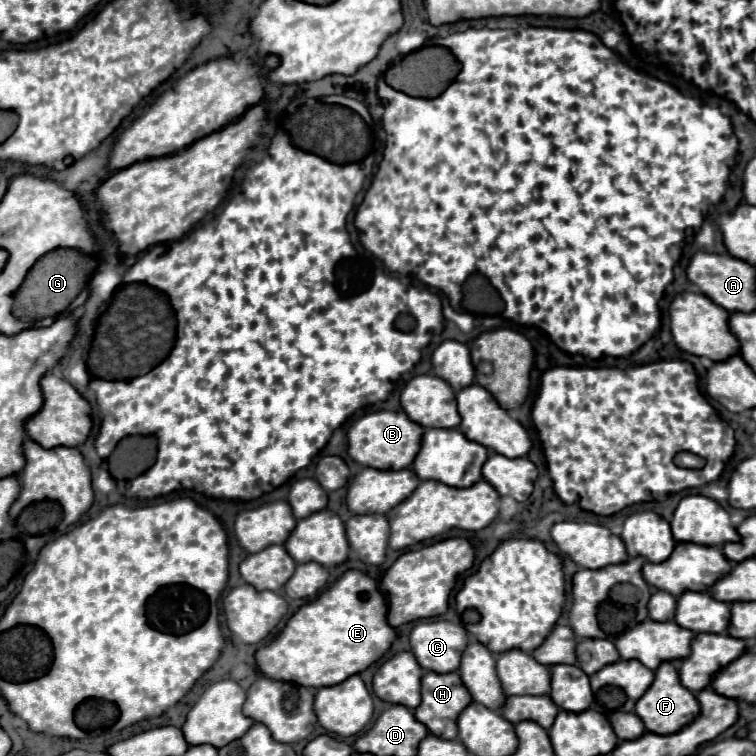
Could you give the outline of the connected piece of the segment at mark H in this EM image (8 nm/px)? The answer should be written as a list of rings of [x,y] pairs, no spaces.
[[[428,672],[422,678],[422,702],[414,716],[434,736],[454,740],[458,734],[456,718],[470,702],[472,696],[456,672]]]

